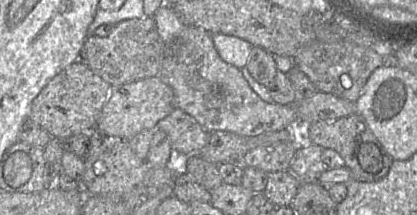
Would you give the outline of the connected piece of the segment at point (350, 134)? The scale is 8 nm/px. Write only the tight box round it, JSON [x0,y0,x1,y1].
[303,113,394,182]

